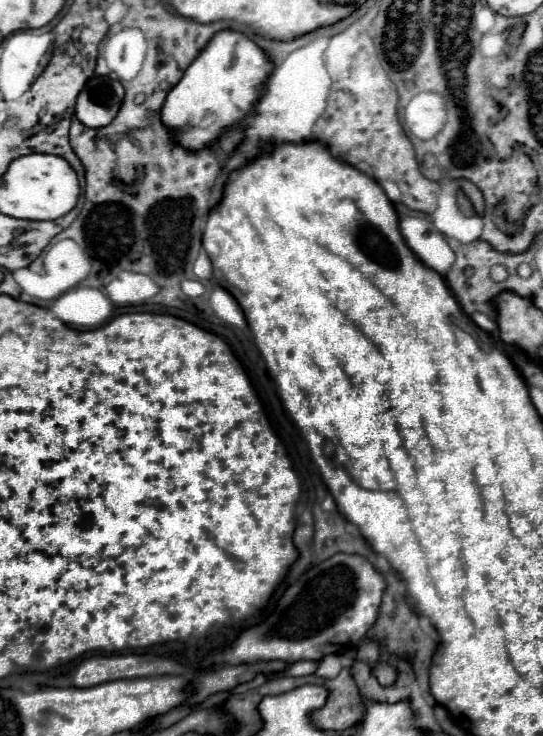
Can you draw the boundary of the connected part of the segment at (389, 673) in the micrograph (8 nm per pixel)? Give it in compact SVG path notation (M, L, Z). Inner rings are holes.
M377 667L373 671L373 675L379 679L381 685L391 685L395 681L395 677L397 677L397 671L393 667Z

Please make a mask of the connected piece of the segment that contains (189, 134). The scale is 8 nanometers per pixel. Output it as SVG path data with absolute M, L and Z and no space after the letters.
M221 31L187 67L183 79L169 91L161 109L161 121L185 149L213 145L221 133L253 111L273 71L269 57L253 41L235 31Z

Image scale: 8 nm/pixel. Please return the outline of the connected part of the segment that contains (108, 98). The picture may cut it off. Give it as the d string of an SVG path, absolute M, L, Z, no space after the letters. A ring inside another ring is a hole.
M91 77L77 97L75 115L85 127L105 127L117 115L123 101L123 85L109 77Z

